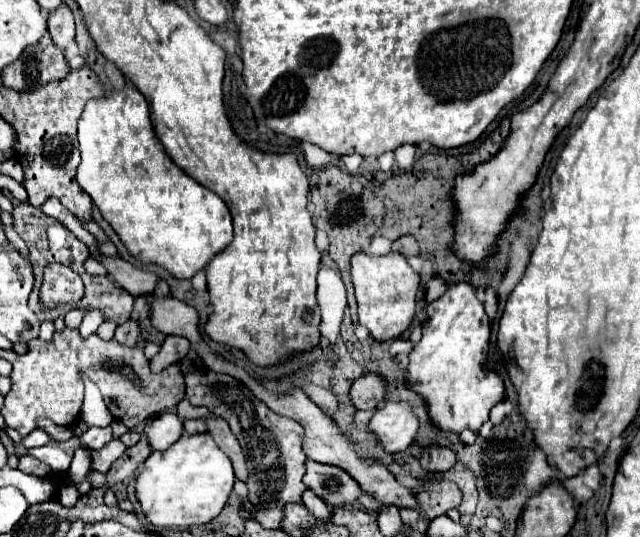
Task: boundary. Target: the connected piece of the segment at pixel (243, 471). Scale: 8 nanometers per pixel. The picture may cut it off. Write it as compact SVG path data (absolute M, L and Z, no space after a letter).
M213 416L207 420L207 430L209 434L213 434L217 446L231 458L233 462L233 470L235 470L235 476L241 480L241 482L247 482L249 480L249 470L247 470L247 462L245 462L245 456L243 456L243 450L235 438L235 434L231 432L231 428L227 426L225 420Z

